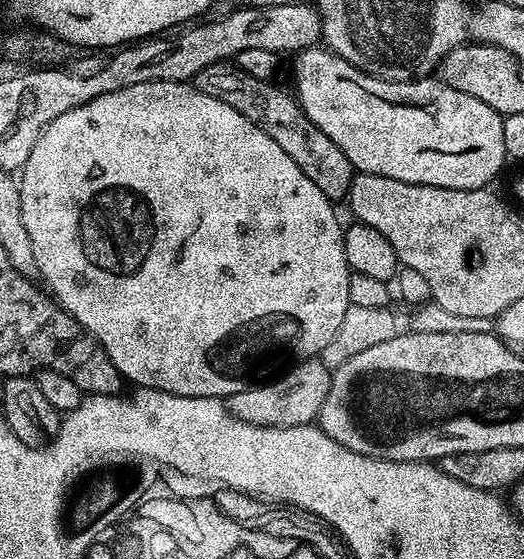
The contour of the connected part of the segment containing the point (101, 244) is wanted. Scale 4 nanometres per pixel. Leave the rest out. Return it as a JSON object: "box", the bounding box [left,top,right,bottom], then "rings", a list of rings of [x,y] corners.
{"box":[18,80,350,400],"rings":[[[154,80],[146,84],[130,84],[130,88],[118,88],[118,92],[106,92],[106,96],[98,96],[78,108],[70,108],[70,112],[62,112],[62,116],[58,116],[58,120],[48,125],[42,132],[42,136],[38,136],[38,144],[34,144],[34,152],[30,152],[30,160],[26,160],[24,169],[19,171],[18,183],[22,200],[22,220],[26,223],[26,232],[31,242],[34,243],[34,260],[39,277],[41,279],[44,277],[43,285],[50,291],[51,297],[57,299],[73,318],[77,318],[84,325],[84,329],[89,330],[95,336],[96,341],[107,354],[109,362],[114,368],[118,368],[121,379],[128,381],[129,378],[134,384],[133,387],[165,390],[178,396],[227,400],[232,397],[228,390],[228,382],[224,382],[224,378],[216,378],[216,374],[208,374],[208,366],[204,366],[204,350],[208,350],[208,346],[212,346],[212,342],[216,342],[220,334],[228,334],[232,326],[240,329],[240,322],[248,322],[248,318],[253,318],[259,323],[261,318],[271,318],[275,310],[288,310],[288,314],[296,314],[296,318],[300,318],[300,322],[308,326],[308,342],[316,342],[316,346],[325,349],[334,340],[335,334],[342,325],[343,317],[350,305],[348,300],[350,271],[344,251],[345,227],[340,226],[340,218],[336,215],[335,208],[332,207],[335,206],[333,199],[327,198],[322,188],[318,188],[318,184],[314,184],[314,180],[310,180],[310,176],[306,176],[306,172],[302,172],[302,168],[298,168],[298,164],[294,164],[294,160],[290,160],[290,156],[286,156],[286,152],[282,152],[282,148],[278,148],[278,144],[274,144],[274,140],[270,140],[266,132],[262,132],[262,128],[246,120],[242,112],[230,108],[230,104],[222,104],[222,100],[214,100],[214,96],[206,96],[206,92],[198,92],[198,88],[192,85],[191,81]]]}

